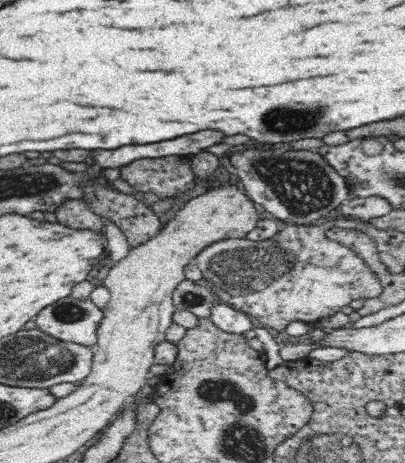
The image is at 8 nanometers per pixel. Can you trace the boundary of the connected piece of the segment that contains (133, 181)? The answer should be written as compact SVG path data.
M170 156L163 158L142 158L120 167L120 177L138 192L152 192L158 196L172 199L177 193L184 192L186 185L195 180L191 169L190 156Z

